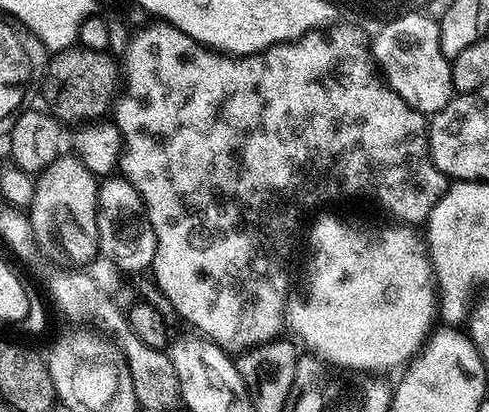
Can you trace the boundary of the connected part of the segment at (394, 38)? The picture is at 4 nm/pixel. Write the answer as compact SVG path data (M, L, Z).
M420 18L416 22L401 19L398 23L393 23L388 19L383 27L377 33L376 39L374 35L370 46L373 60L388 86L394 89L394 93L398 93L398 97L402 97L402 101L406 101L406 105L410 105L416 111L421 111L425 117L431 117L442 109L446 109L448 102L454 98L454 92L452 89L452 65L442 53L440 44L440 26L432 26Z

